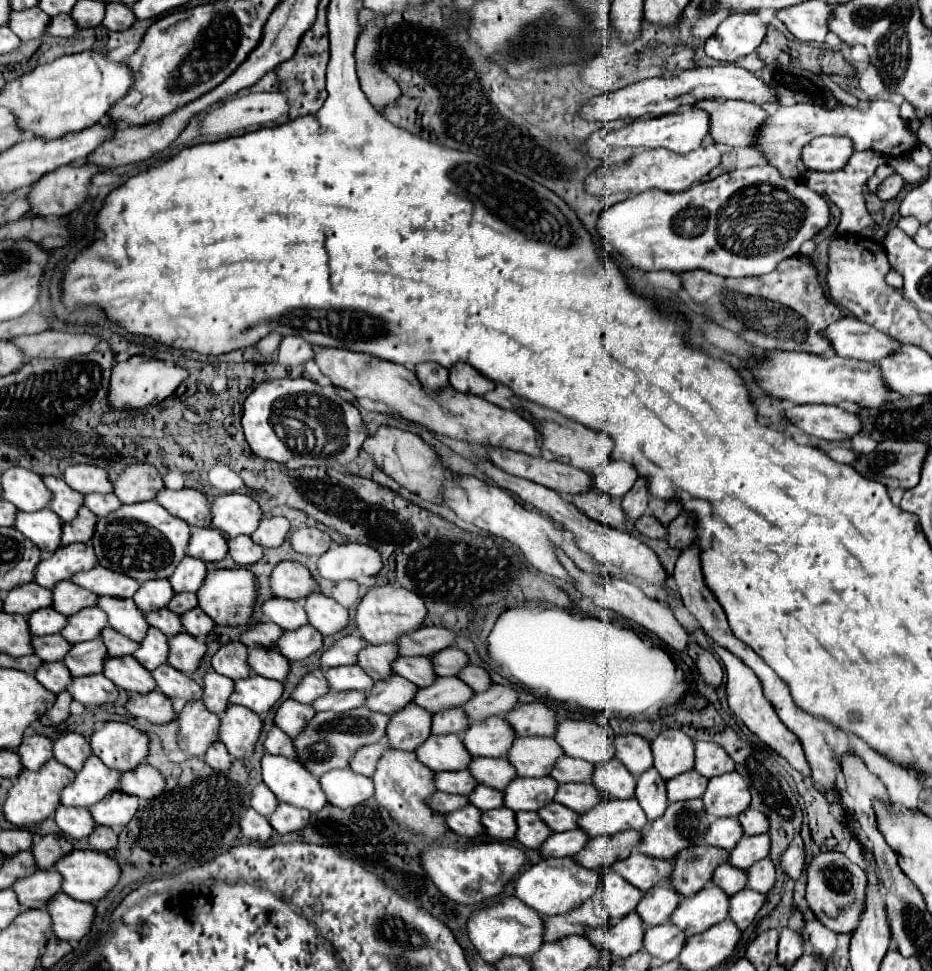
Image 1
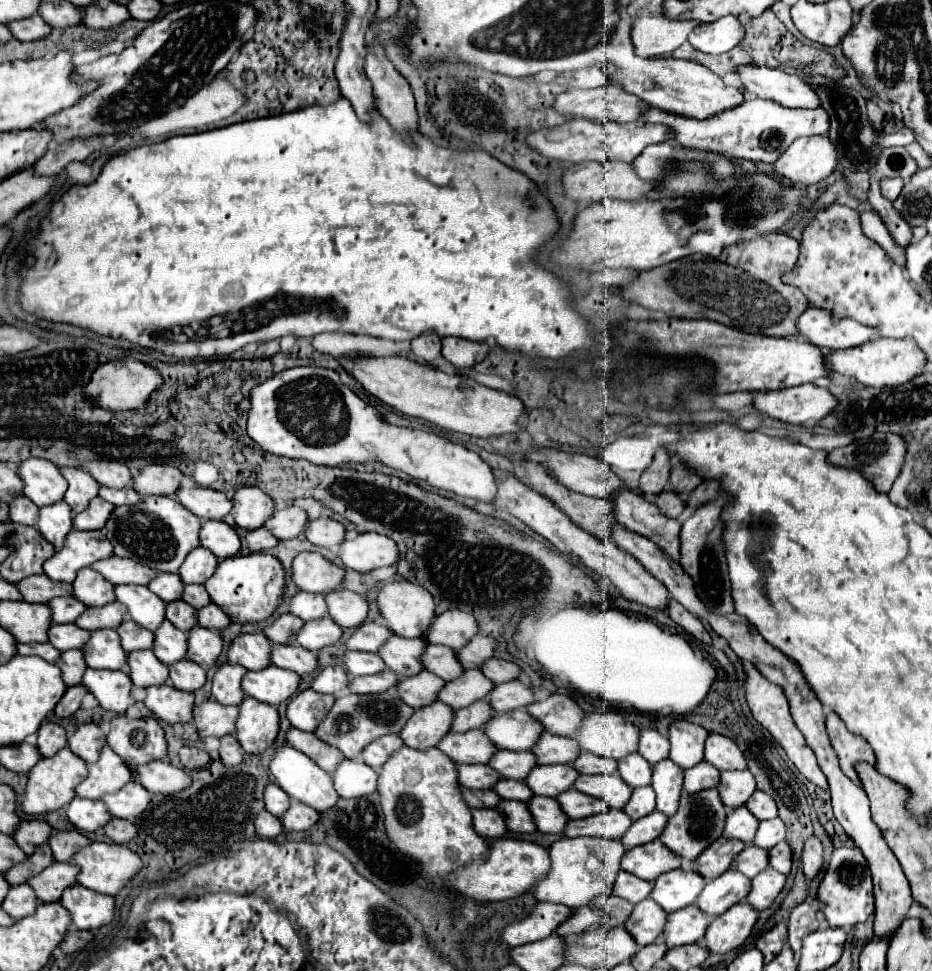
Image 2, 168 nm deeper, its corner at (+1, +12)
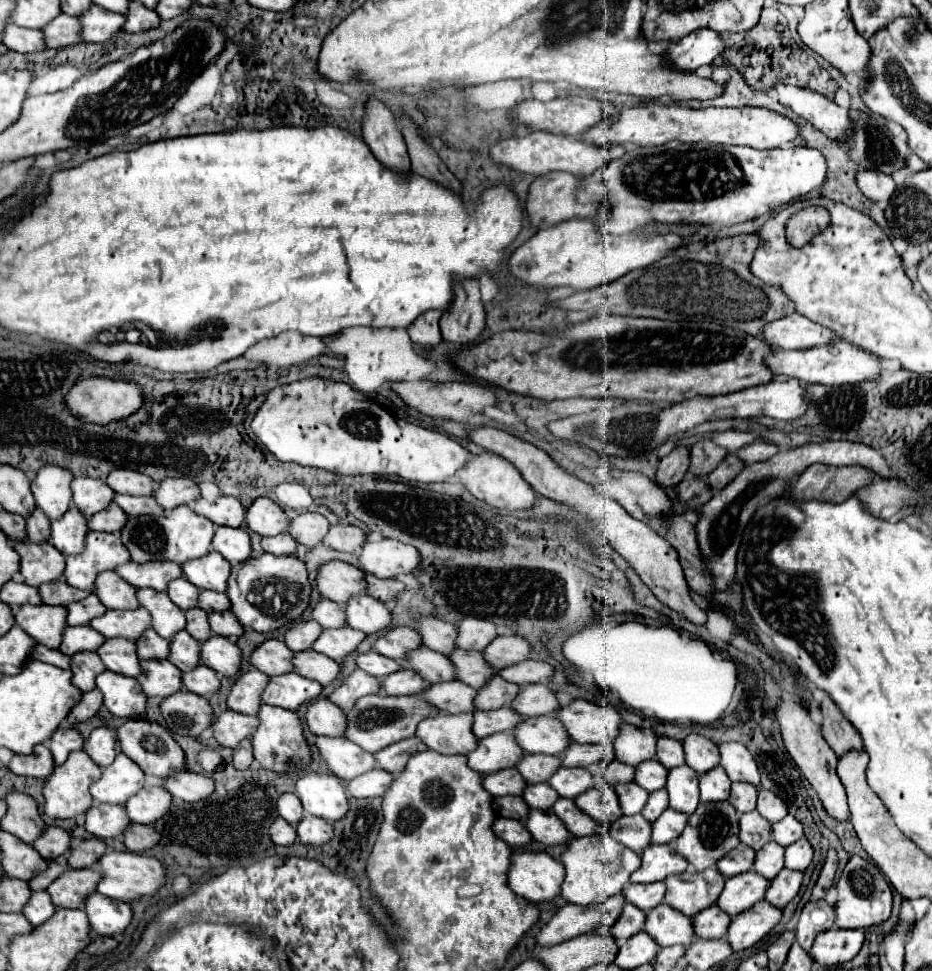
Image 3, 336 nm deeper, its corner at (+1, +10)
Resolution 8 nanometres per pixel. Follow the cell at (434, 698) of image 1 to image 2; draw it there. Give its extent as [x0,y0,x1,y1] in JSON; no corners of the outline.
[439,669,495,709]

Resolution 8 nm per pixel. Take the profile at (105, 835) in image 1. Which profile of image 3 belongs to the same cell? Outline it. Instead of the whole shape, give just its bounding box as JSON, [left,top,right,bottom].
[123,823,159,853]

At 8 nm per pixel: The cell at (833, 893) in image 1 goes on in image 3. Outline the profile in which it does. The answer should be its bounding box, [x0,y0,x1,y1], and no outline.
[835,855,893,929]

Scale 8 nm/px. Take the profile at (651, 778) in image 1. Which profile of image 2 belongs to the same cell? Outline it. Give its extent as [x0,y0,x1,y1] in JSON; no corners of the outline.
[653,759,683,815]

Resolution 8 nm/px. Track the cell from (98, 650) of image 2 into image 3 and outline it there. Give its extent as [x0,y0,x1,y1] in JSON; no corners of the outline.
[97,637,141,677]

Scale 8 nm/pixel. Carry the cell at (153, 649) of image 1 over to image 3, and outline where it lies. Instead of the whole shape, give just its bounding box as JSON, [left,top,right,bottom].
[167,631,201,671]

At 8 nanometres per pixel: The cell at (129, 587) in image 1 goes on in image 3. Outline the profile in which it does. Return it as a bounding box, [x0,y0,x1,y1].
[113,561,181,591]

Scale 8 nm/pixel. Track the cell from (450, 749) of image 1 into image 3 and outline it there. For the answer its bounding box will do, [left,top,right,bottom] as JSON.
[467,733,523,773]

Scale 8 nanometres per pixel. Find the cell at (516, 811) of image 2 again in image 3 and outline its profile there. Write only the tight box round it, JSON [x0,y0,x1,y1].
[525,809,573,845]

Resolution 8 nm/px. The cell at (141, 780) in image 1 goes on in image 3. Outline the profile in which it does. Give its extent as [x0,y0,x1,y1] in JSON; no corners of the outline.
[163,771,215,803]

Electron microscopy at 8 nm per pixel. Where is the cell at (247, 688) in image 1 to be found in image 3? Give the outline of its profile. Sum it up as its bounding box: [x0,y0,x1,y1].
[261,673,321,709]

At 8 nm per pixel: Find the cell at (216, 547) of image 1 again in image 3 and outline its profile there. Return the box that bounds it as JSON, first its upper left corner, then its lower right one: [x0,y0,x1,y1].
[213,527,251,563]

